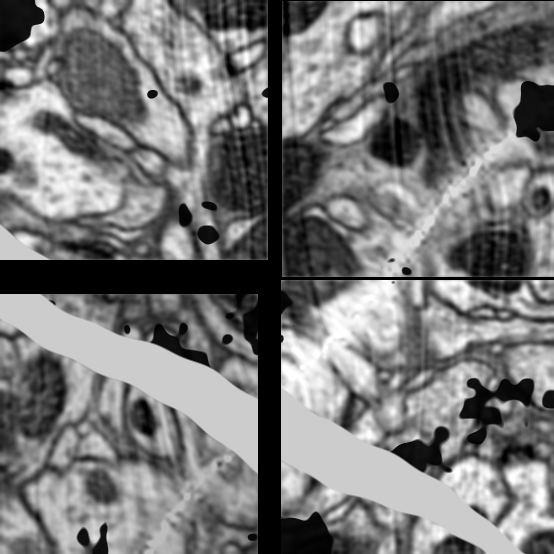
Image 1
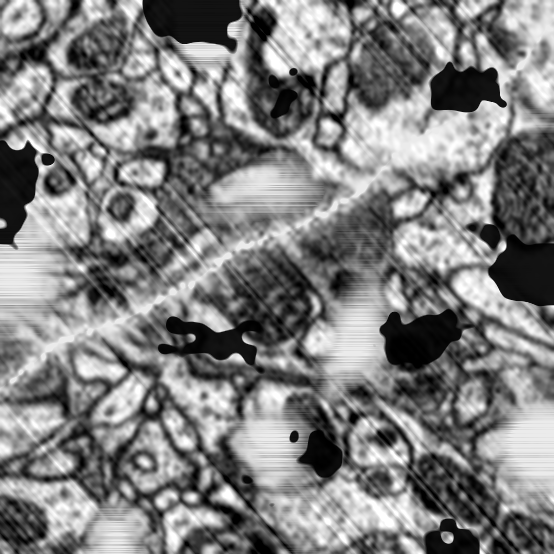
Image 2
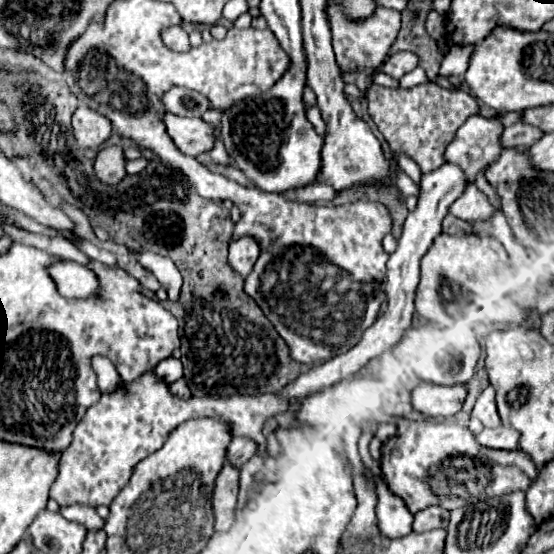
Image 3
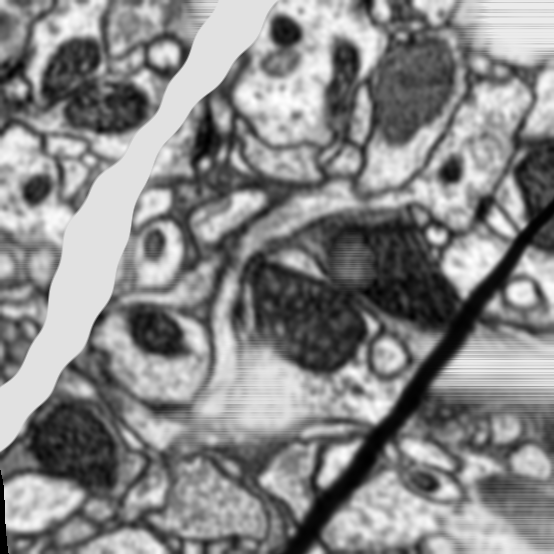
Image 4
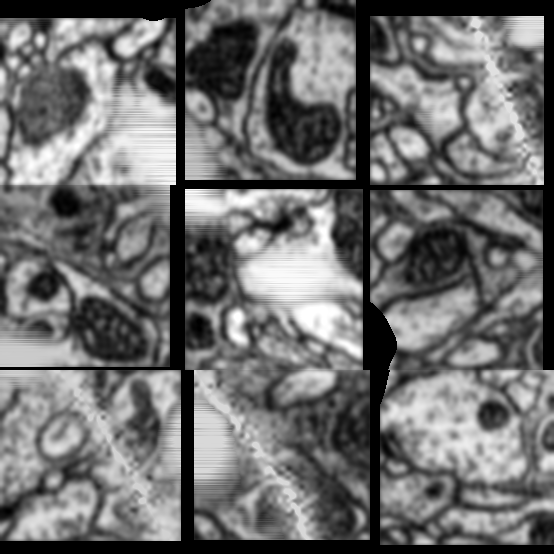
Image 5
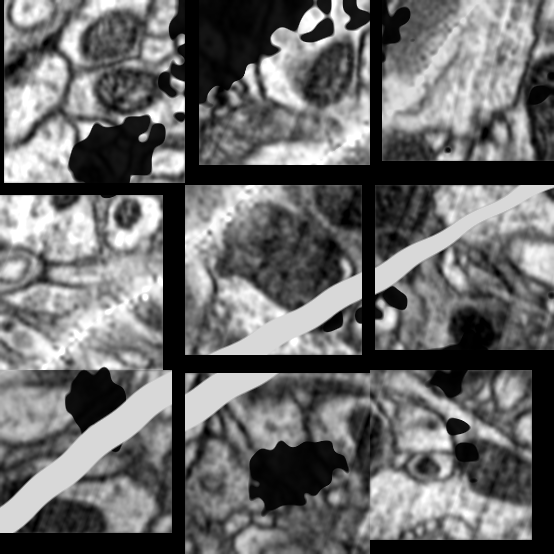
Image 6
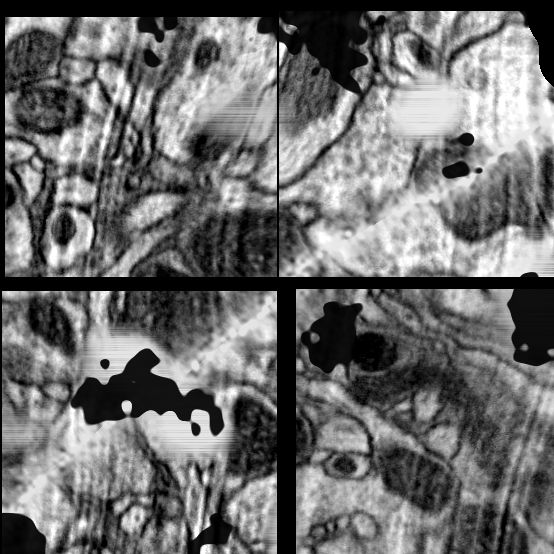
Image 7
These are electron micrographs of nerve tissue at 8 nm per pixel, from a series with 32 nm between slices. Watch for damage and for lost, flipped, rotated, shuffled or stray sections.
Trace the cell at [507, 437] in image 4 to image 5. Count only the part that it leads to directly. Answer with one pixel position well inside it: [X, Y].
[135, 236]

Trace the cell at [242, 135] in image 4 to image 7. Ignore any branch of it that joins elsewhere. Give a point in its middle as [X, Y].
[163, 170]

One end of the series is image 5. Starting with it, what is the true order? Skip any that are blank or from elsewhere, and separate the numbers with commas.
5, 2, 6, 7, 3, 1, 4

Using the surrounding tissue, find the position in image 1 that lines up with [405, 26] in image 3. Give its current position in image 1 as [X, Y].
[536, 411]

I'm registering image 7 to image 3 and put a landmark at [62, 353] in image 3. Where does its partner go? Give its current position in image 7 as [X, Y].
[452, 214]

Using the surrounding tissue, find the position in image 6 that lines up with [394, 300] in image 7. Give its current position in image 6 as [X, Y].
[481, 268]

